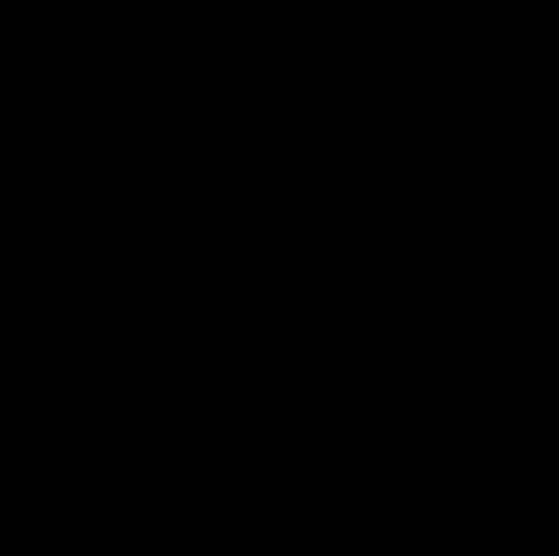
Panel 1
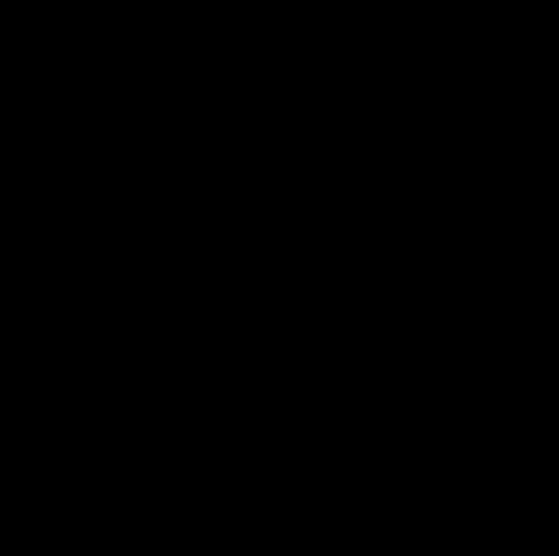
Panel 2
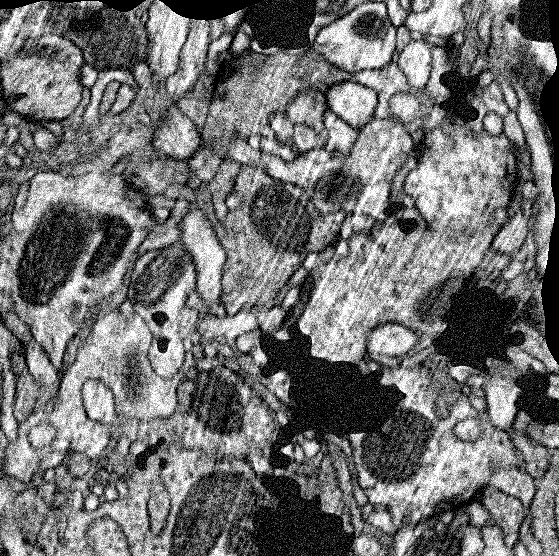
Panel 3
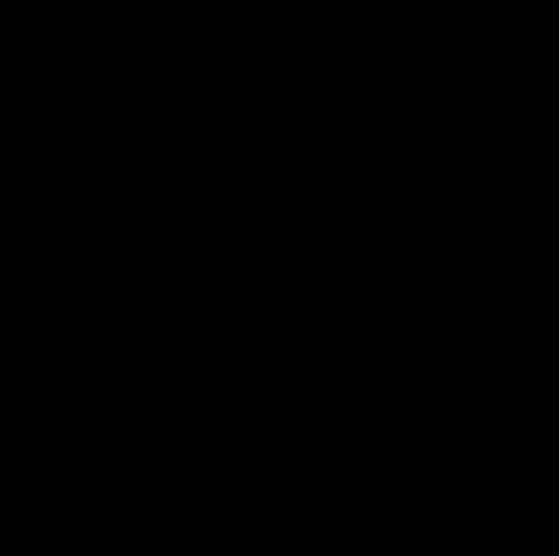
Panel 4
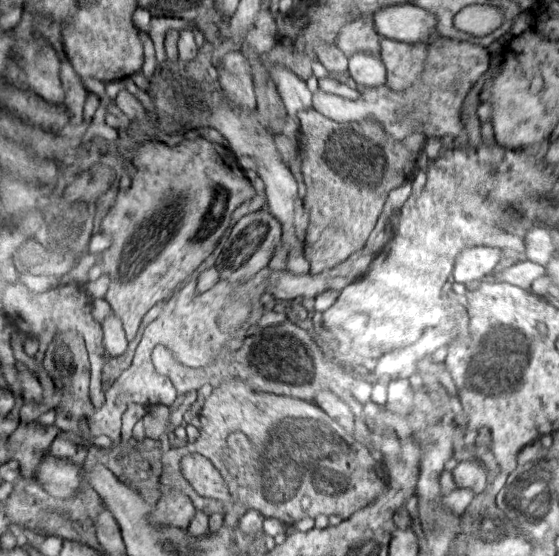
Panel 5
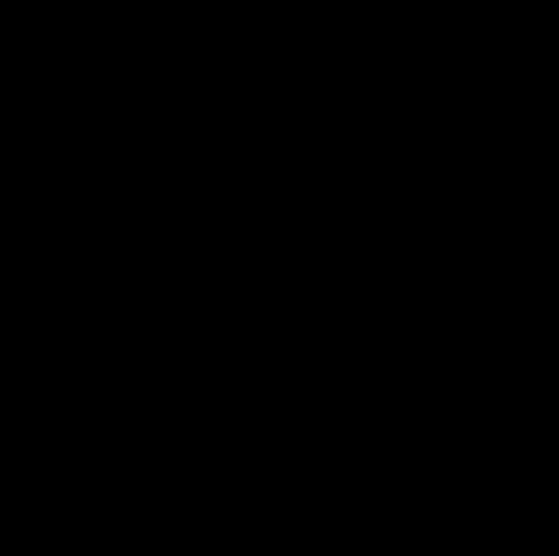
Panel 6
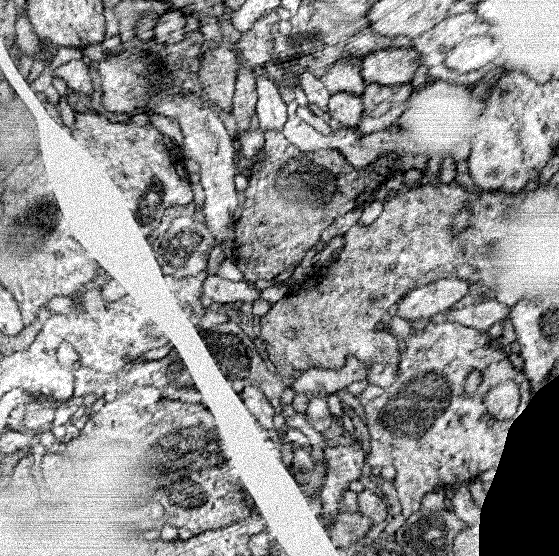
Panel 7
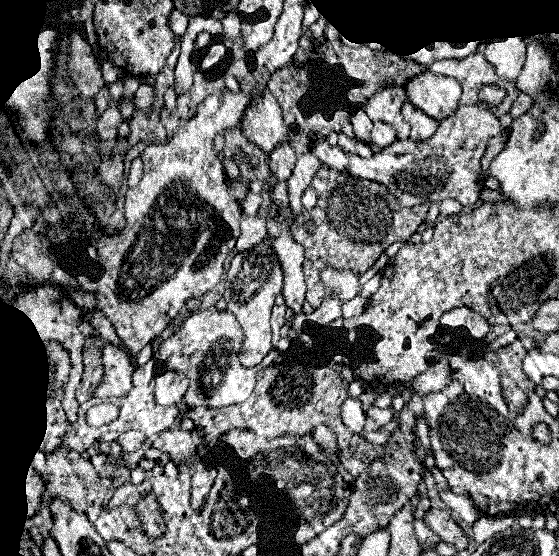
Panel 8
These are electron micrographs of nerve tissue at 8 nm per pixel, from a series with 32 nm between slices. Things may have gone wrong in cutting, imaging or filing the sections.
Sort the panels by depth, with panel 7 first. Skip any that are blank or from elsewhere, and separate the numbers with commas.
7, 5, 3, 8

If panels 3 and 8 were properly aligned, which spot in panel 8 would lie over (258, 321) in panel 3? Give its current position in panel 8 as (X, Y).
(340, 309)

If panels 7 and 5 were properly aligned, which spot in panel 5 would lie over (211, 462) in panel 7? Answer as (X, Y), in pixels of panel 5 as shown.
(337, 448)

